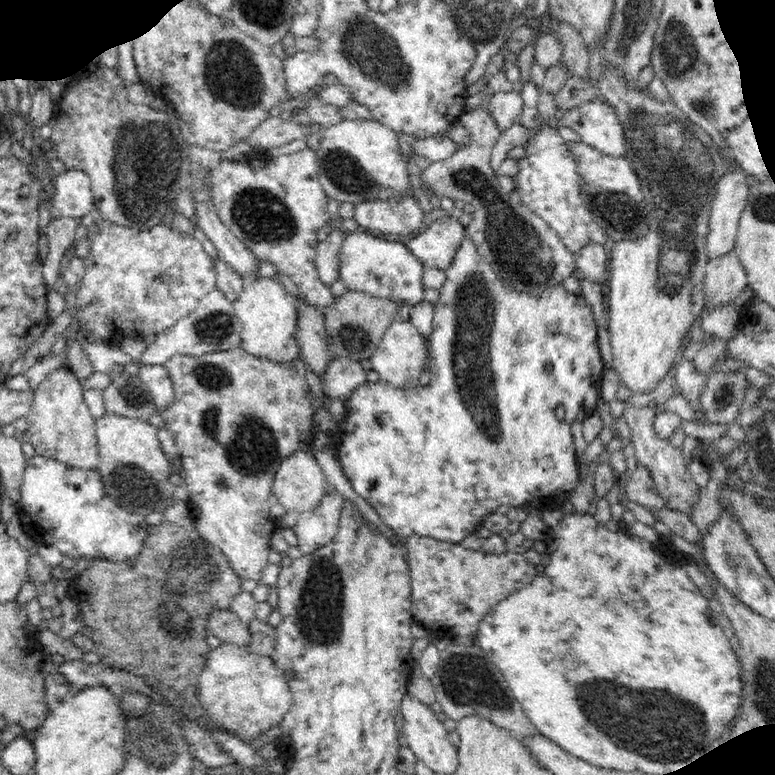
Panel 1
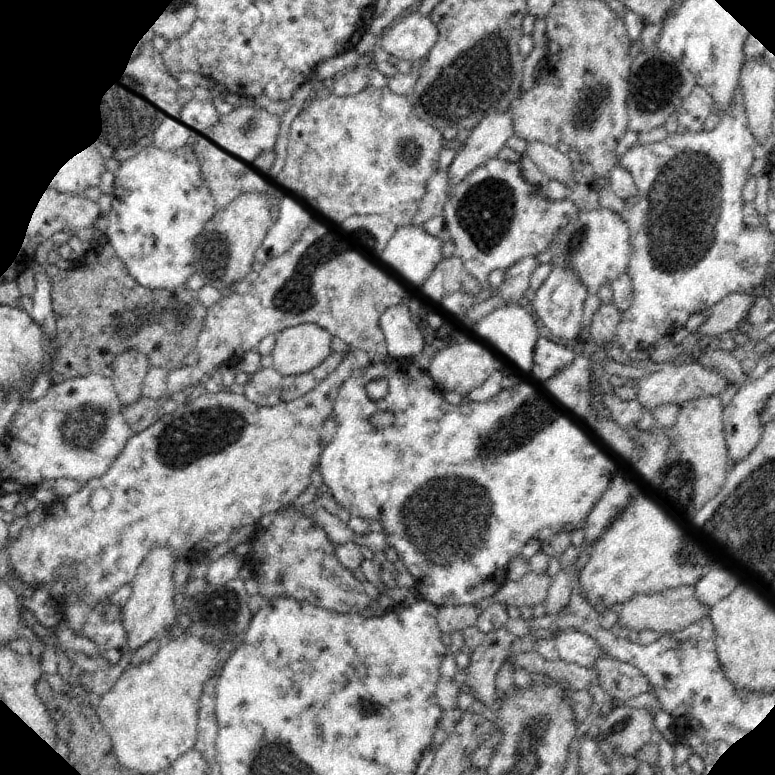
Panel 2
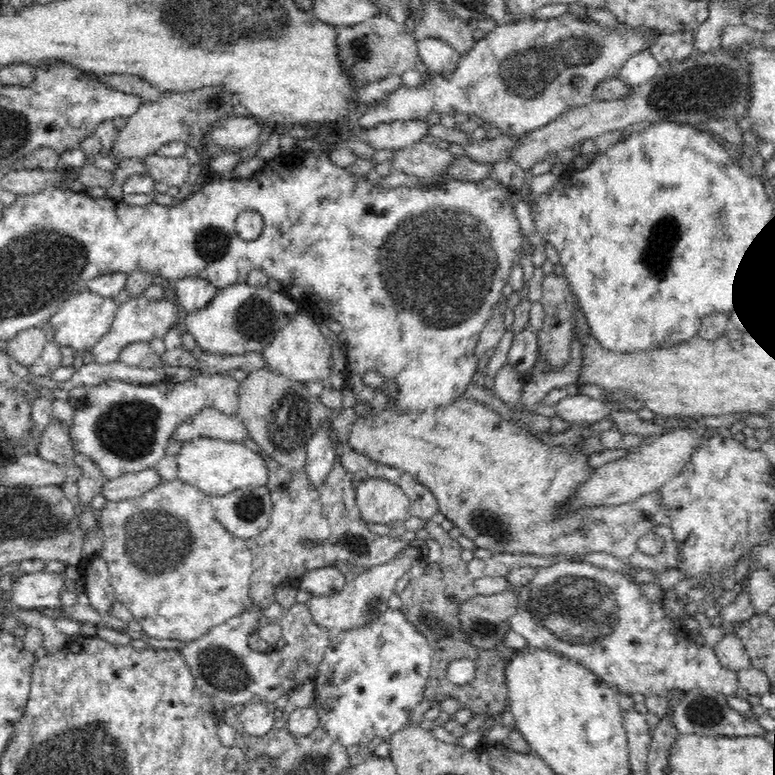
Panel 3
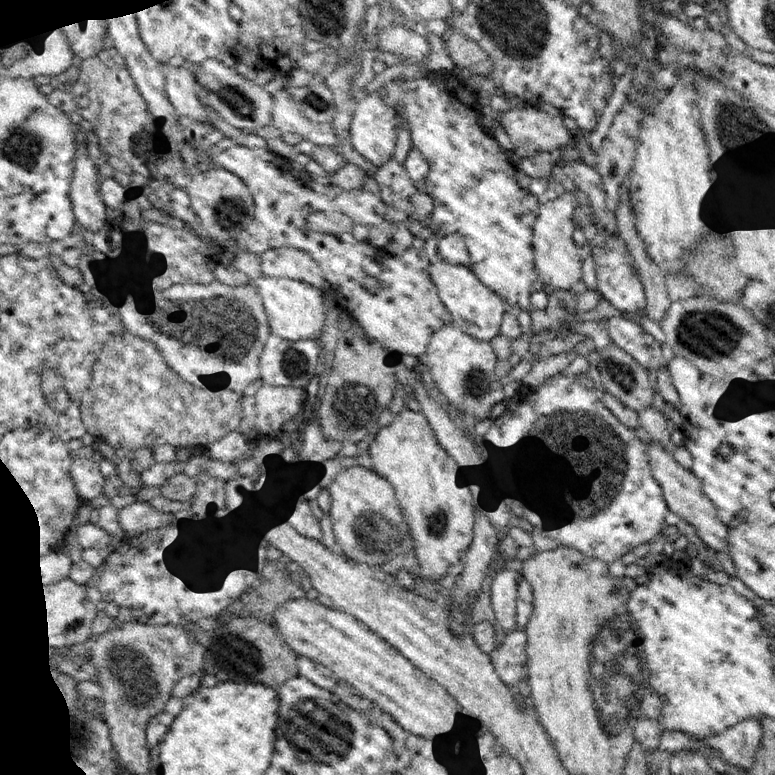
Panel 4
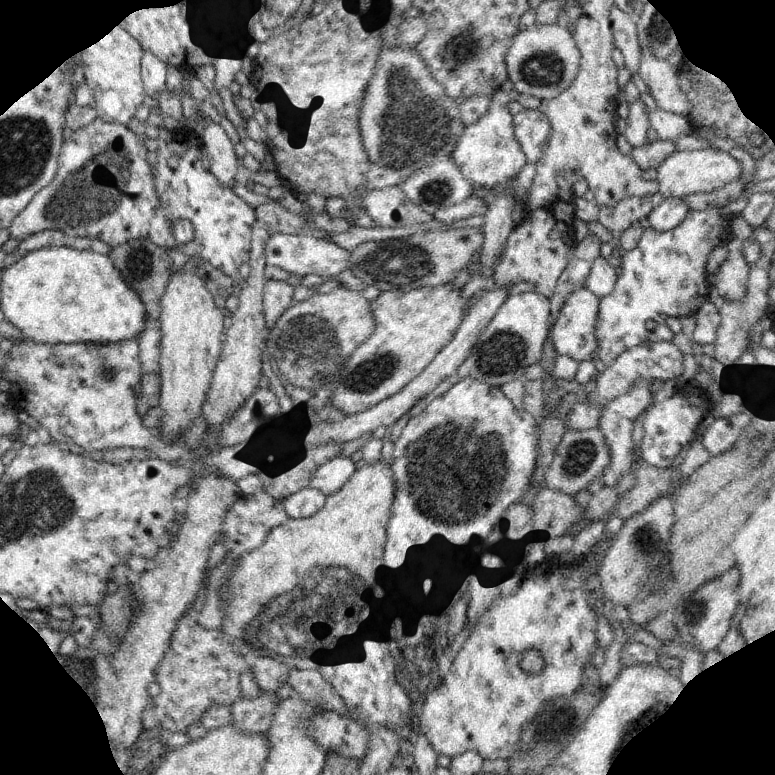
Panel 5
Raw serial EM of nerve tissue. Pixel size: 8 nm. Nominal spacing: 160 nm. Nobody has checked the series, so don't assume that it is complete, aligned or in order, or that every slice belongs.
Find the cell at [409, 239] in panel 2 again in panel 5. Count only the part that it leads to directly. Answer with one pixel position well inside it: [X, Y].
[489, 154]

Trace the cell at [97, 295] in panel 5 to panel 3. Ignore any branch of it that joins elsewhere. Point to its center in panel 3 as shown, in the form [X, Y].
[566, 713]

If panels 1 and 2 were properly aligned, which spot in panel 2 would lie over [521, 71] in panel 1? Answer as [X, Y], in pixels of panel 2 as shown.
[751, 344]

